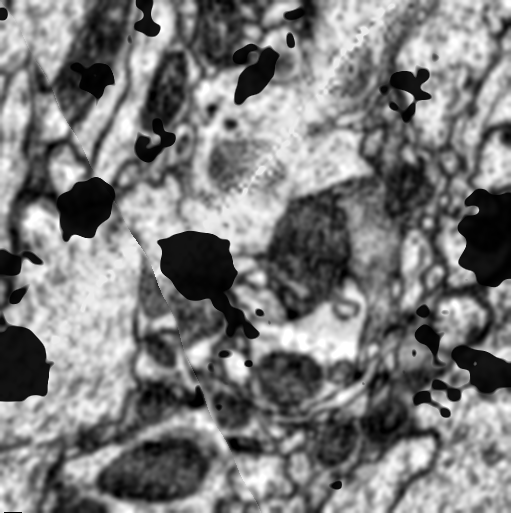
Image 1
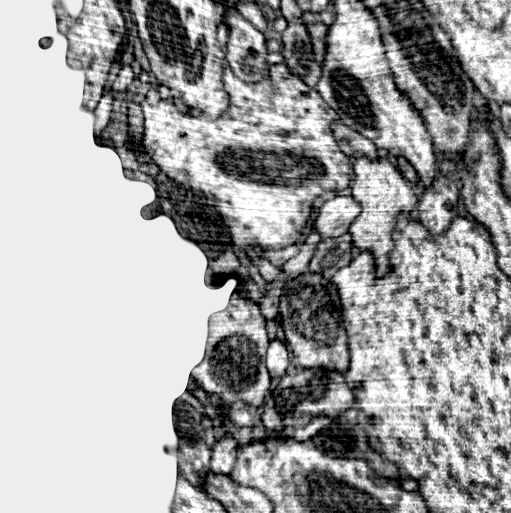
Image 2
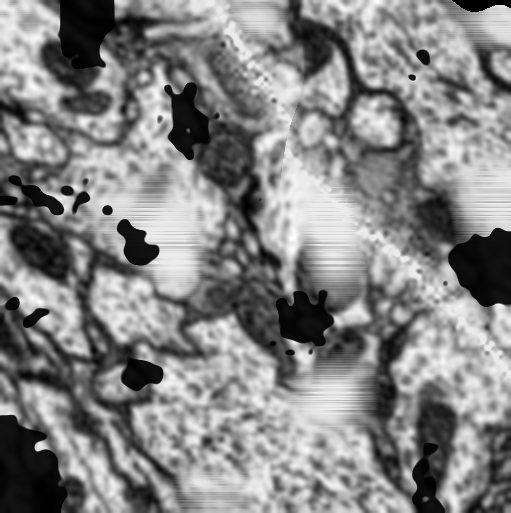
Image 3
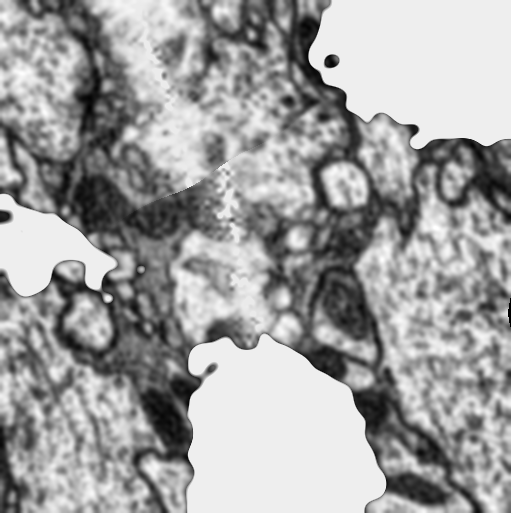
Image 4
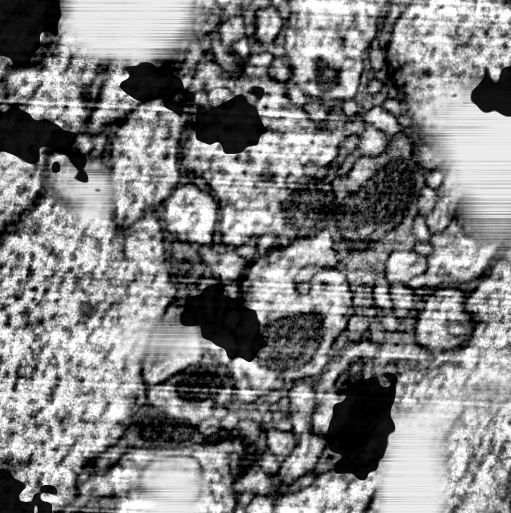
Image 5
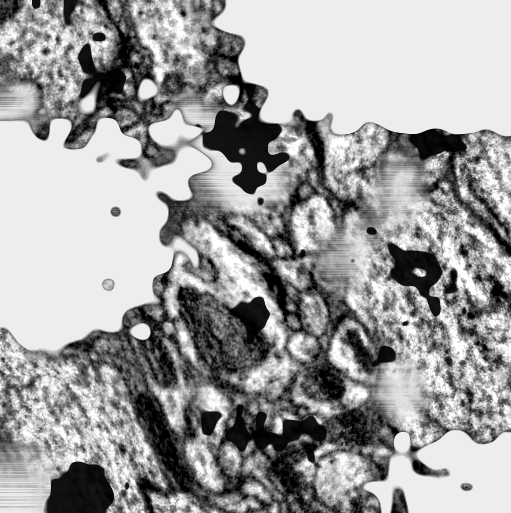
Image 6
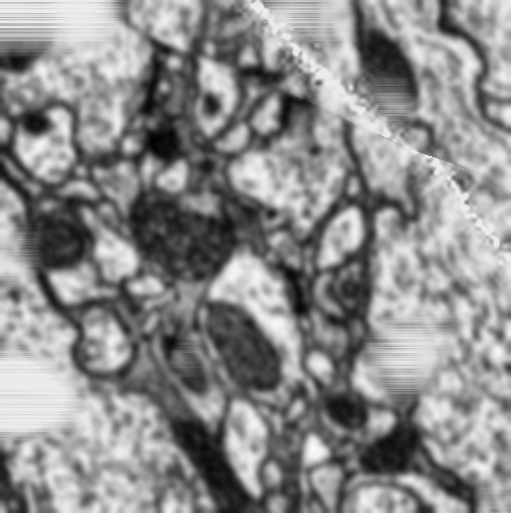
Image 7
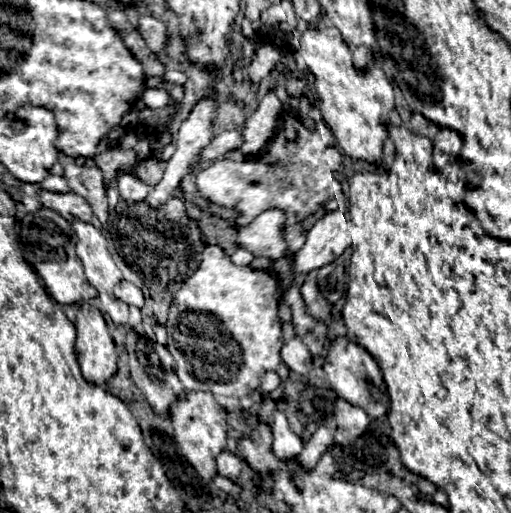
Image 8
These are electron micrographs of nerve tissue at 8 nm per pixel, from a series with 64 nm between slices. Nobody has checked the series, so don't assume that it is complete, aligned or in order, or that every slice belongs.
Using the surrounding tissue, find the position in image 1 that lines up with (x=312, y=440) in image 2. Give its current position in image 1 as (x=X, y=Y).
(x=180, y=406)

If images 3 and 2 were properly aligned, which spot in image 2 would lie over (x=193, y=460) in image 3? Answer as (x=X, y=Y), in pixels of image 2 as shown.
(x=483, y=284)

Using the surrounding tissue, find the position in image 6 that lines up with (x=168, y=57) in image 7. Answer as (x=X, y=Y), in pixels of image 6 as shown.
(x=136, y=51)

